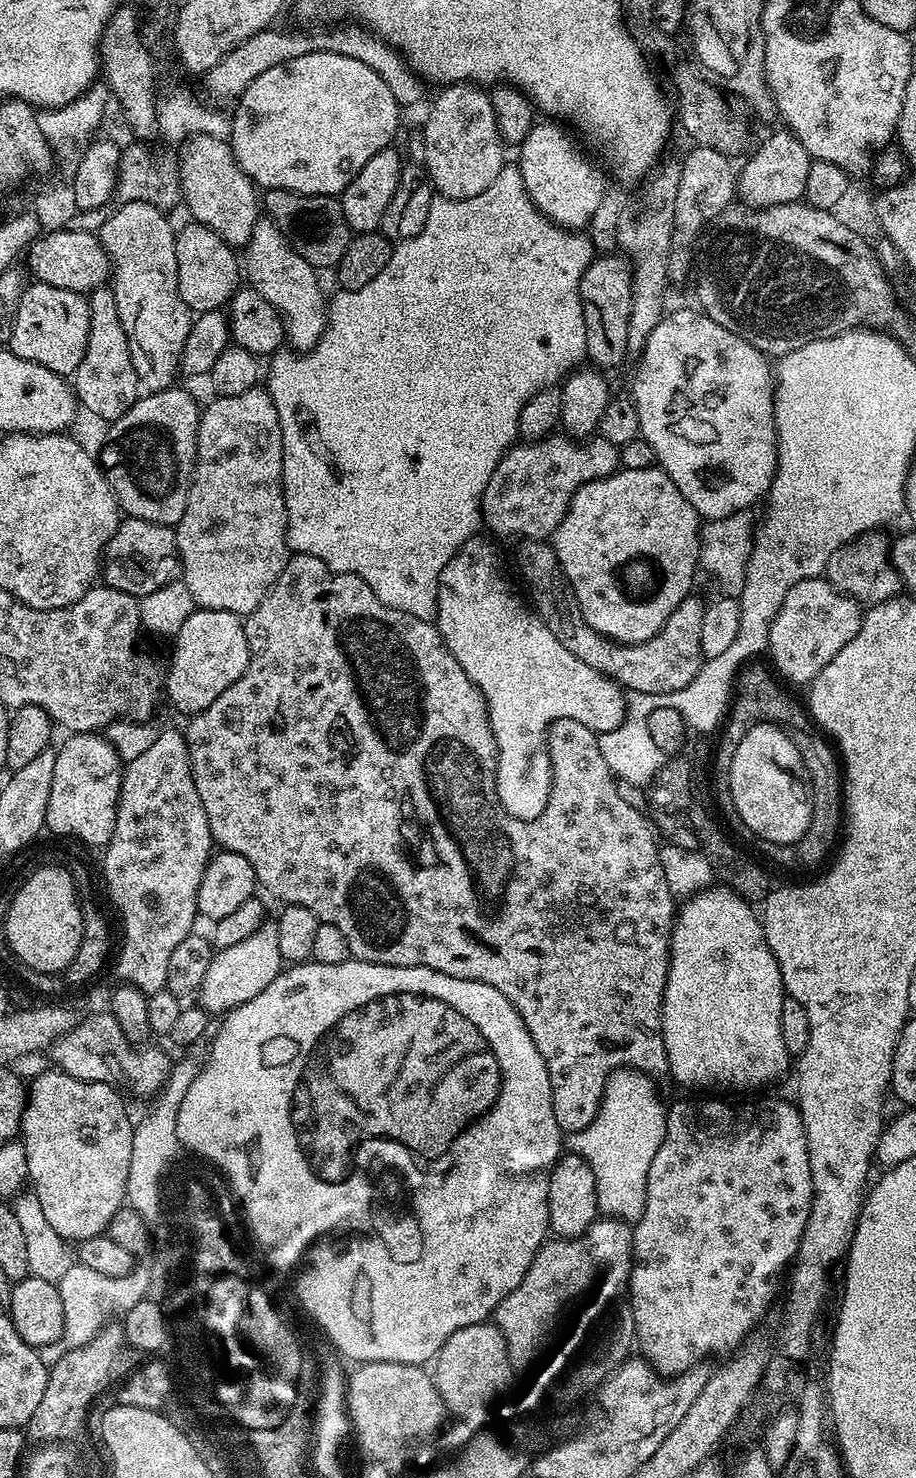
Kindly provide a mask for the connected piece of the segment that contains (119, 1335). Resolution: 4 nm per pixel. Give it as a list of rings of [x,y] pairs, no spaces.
[[[105,1323],[100,1332],[89,1344],[81,1348],[68,1348],[65,1356],[48,1370],[46,1394],[42,1394],[42,1402],[38,1402],[38,1410],[28,1420],[26,1436],[29,1441],[38,1440],[41,1445],[53,1442],[73,1442],[84,1432],[84,1419],[88,1416],[88,1407],[96,1400],[96,1395],[107,1384],[114,1364],[124,1356],[126,1341],[123,1327],[119,1323]]]

